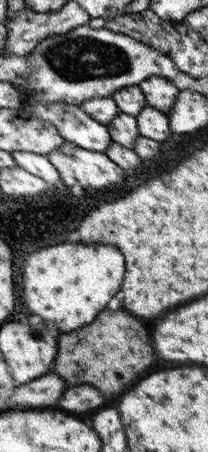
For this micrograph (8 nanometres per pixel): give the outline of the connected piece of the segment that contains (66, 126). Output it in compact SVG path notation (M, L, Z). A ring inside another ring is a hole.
M45 103L39 108L33 107L38 111L38 116L42 120L49 122L56 128L64 141L72 142L84 150L103 153L112 142L104 124L92 120L83 110L80 110L79 106L68 103Z

